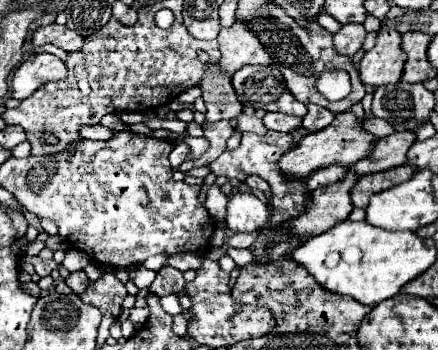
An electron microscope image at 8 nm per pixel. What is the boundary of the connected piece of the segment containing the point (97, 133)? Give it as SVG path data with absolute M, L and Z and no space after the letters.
M103 125L85 127L85 129L81 131L81 137L85 137L85 139L101 139L101 141L107 141L107 139L111 139L113 135L115 135L115 131L107 129L107 127L103 127Z

